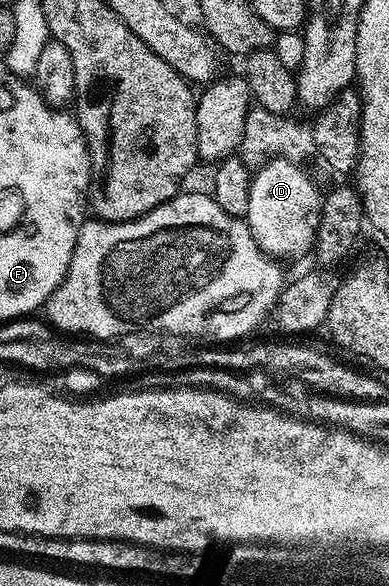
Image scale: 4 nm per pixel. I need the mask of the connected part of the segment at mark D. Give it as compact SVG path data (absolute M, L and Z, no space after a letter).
M275 155L251 178L247 226L261 251L269 257L299 257L312 252L317 235L319 216L322 213L324 194L306 173L304 166L286 155Z

